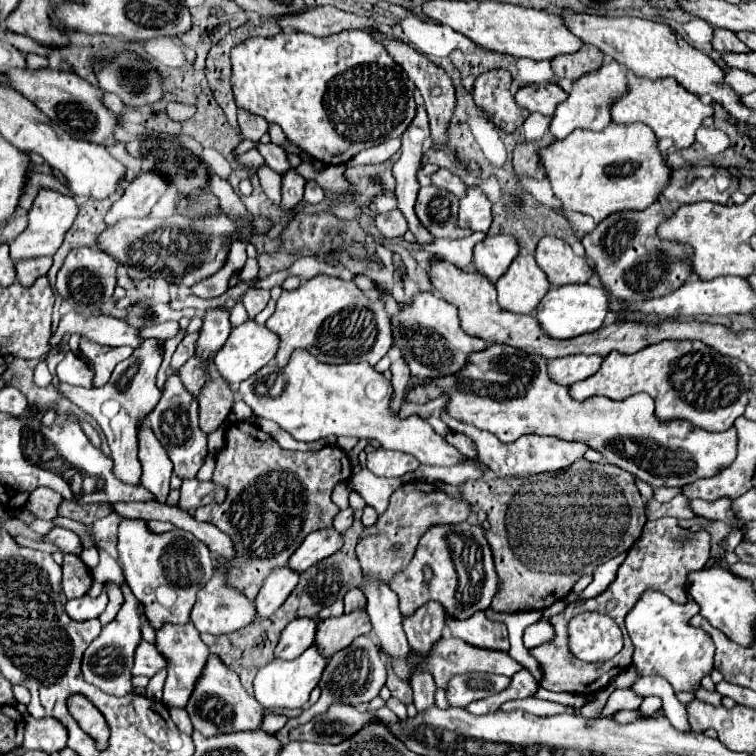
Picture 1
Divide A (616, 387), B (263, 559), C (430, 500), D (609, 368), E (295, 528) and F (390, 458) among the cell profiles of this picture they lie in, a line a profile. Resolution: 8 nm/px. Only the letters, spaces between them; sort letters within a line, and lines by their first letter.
A D
B E
C
F

